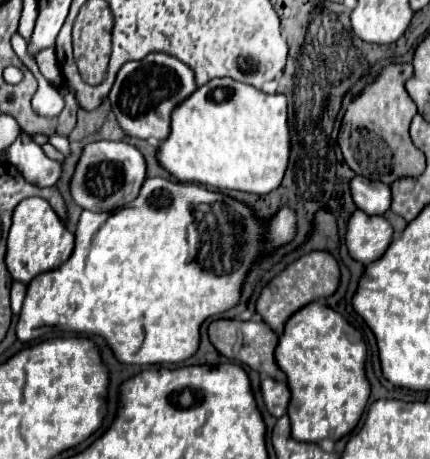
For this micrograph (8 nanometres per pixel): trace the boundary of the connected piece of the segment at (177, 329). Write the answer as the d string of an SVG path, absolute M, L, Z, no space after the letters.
M147 178L139 196L119 208L114 212L98 213L85 210L81 214L81 222L77 226L77 234L75 234L75 252L71 254L71 258L57 270L51 270L51 272L45 272L45 274L39 274L27 288L27 298L23 302L23 310L21 310L21 316L19 316L19 322L17 322L17 338L21 342L31 342L37 338L37 334L33 334L33 330L41 328L41 326L51 326L51 328L61 328L61 330L69 330L69 332L77 332L77 334L89 334L89 336L103 336L107 340L107 344L113 348L115 356L119 362L125 362L125 364L177 364L177 362L185 362L189 360L197 350L199 350L199 342L201 342L201 324L211 318L211 316L217 316L221 312L227 312L231 308L235 308L239 304L239 298L241 298L241 290L243 290L243 284L245 284L245 276L247 274L223 274L223 276L215 276L207 270L201 268L201 264L197 262L197 256L199 256L199 250L201 250L201 236L199 236L199 230L197 230L197 224L195 224L195 218L193 218L193 212L191 208L195 208L195 204L203 204L207 200L223 200L223 194L221 192L213 192L213 190L207 190L205 186L201 184L187 184L187 182L175 182L171 178Z

